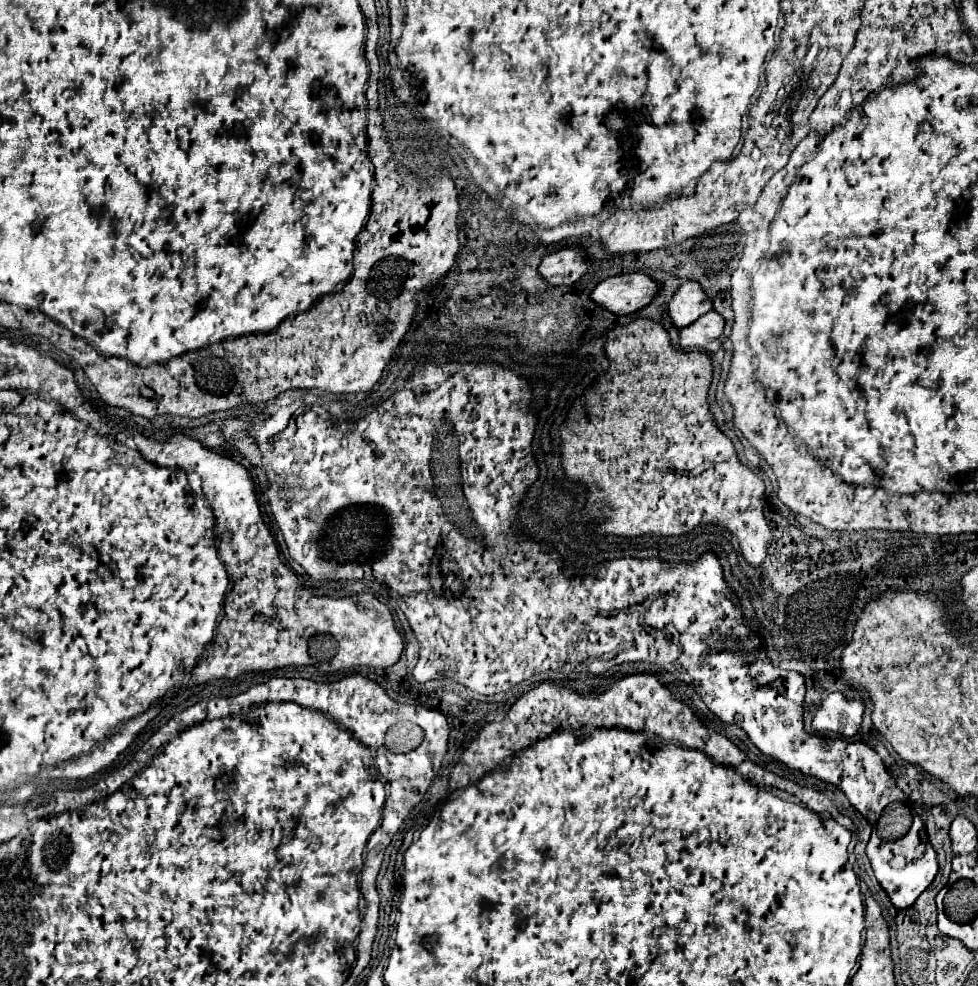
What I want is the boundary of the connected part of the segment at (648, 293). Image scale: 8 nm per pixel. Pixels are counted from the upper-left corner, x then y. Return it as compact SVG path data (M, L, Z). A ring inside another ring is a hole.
M619 274L595 286L591 298L613 314L633 314L653 300L659 284L647 274Z

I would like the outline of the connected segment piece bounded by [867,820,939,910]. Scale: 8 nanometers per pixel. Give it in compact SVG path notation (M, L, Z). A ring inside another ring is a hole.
M915 822L911 830L901 836L899 840L893 842L877 842L877 844L867 844L867 858L871 862L871 868L875 870L875 878L883 886L883 890L889 894L891 902L903 910L913 906L913 902L919 898L919 894L933 882L937 874L937 854L933 846L929 844L927 832L923 822ZM883 880L883 882L881 882Z

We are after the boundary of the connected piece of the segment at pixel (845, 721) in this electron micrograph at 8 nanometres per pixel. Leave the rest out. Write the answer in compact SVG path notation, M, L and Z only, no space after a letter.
M841 692L829 694L813 716L815 732L839 732L851 738L859 732L865 704L859 698L847 698Z

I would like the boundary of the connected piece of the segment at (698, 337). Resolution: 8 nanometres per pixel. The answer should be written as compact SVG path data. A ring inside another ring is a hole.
M715 310L703 314L701 318L697 318L691 326L681 330L681 348L689 350L689 348L699 348L705 352L715 352L723 348L723 326L725 320L721 314L717 314Z

